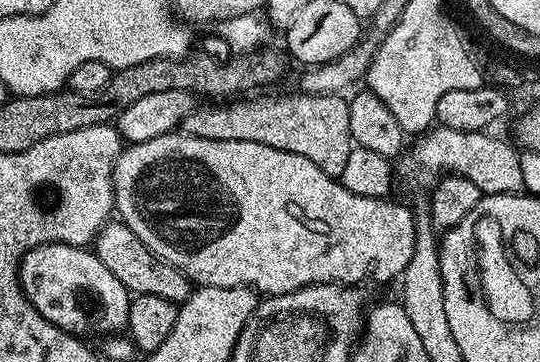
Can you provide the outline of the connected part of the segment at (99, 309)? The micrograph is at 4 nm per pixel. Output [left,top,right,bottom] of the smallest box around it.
[18,243,132,337]

